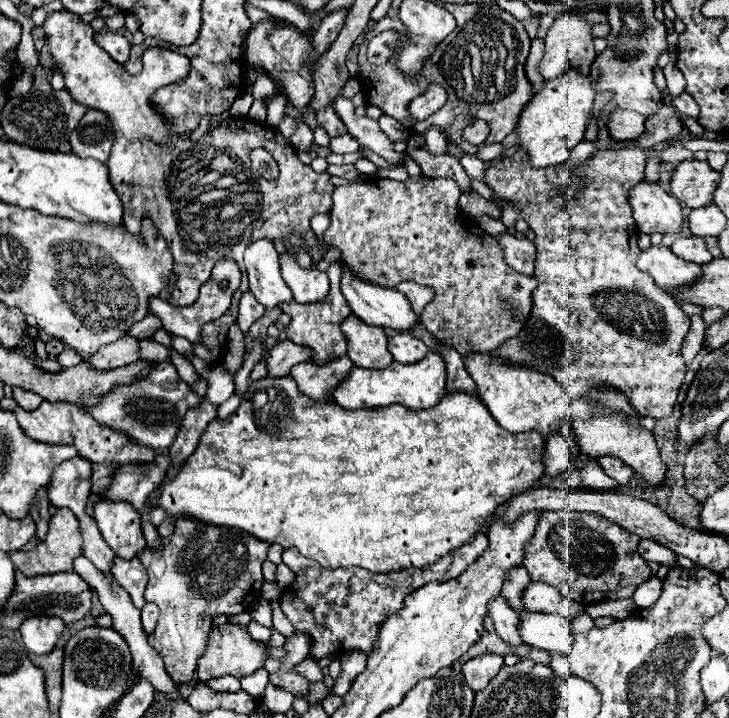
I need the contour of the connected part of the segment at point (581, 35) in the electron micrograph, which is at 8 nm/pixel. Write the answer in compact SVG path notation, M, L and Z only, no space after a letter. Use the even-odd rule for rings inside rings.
M565 12L563 16L559 16L553 26L549 28L547 32L547 38L545 38L545 52L543 52L543 58L539 62L539 74L543 76L543 80L553 80L561 74L565 74L567 70L575 68L579 70L581 74L587 74L593 60L595 60L595 50L593 50L593 36L591 36L591 22L587 22L583 18L583 14L577 14L577 12Z

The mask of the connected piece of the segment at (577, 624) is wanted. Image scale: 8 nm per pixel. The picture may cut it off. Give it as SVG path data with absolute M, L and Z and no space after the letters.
M581 612L579 616L575 616L571 620L571 628L573 628L573 632L585 632L585 630L593 628L593 618L587 612Z

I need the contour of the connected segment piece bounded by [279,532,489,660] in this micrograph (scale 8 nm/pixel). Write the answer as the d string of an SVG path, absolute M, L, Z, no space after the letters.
M475 534L459 550L445 554L439 562L423 566L423 570L405 570L395 574L375 574L359 568L339 568L323 570L315 560L303 558L297 550L285 550L283 562L295 572L295 580L281 594L281 610L291 620L291 624L311 636L311 658L321 660L335 650L361 650L371 652L371 642L383 624L383 618L393 614L403 606L403 598L429 582L447 582L463 574L463 570L475 562L487 550L487 534Z

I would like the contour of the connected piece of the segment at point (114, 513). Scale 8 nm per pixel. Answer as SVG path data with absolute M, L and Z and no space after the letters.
M95 502L95 522L109 548L123 560L135 558L145 548L141 514L127 502Z

